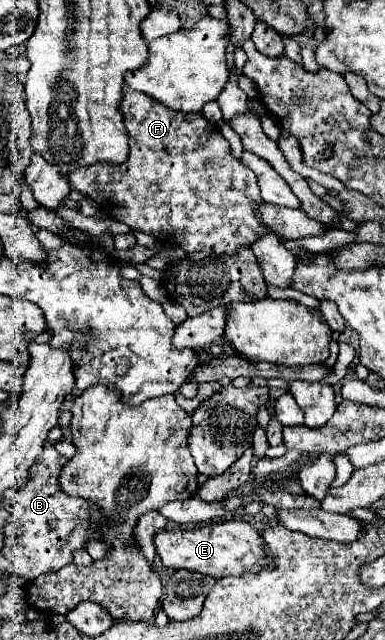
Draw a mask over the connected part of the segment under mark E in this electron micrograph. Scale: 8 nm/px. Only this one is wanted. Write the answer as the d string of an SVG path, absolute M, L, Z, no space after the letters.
M232 520L220 524L208 524L194 530L162 530L154 538L156 552L166 568L174 570L190 570L212 576L216 580L224 576L242 576L242 574L256 574L264 568L274 568L274 560L264 544L264 538L258 534L254 526L248 522Z

